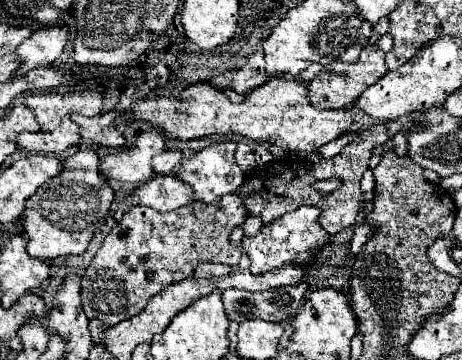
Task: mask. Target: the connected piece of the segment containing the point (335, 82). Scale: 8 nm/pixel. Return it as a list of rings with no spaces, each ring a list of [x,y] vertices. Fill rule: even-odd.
[[[369,44],[363,52],[361,58],[355,64],[345,64],[345,62],[333,62],[331,66],[323,66],[321,74],[315,76],[309,82],[309,104],[317,110],[341,110],[351,106],[351,102],[355,102],[357,96],[361,96],[363,90],[367,90],[369,86],[373,86],[383,74],[387,72],[385,66],[385,52],[381,52],[381,48],[377,44]]]

